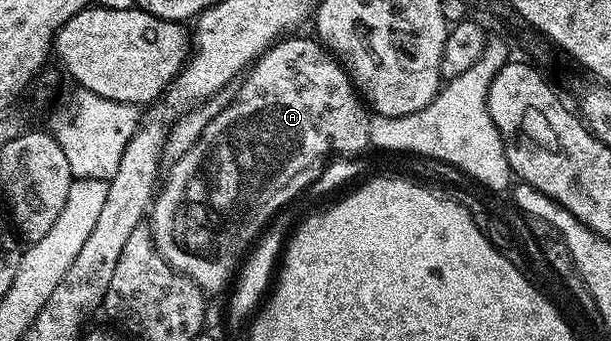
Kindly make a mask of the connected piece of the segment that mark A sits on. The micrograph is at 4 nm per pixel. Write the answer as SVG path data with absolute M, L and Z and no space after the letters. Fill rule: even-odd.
M286 36L274 42L253 63L233 102L231 98L209 121L207 128L203 128L199 140L195 140L195 144L191 144L191 148L172 163L169 179L166 182L164 179L153 199L151 229L157 250L180 274L186 274L210 295L230 285L235 271L265 226L289 206L292 198L312 187L319 167L326 159L330 156L357 156L364 146L370 145L371 114L361 95L353 89L353 82L345 73L344 66L320 41L312 37L293 37L297 36Z

